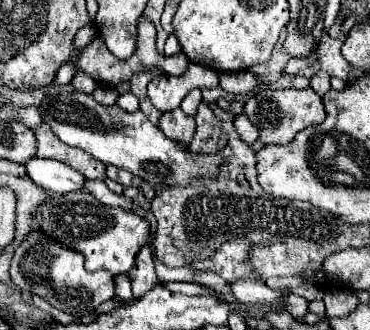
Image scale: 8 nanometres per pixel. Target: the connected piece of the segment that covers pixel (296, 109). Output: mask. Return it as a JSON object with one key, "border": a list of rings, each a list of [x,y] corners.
{"border":[[[296,88],[262,90],[256,96],[246,100],[244,114],[260,130],[258,142],[262,142],[262,144],[290,144],[300,130],[304,130],[308,126],[322,124],[326,118],[322,98],[312,88],[304,88],[304,90],[296,90]]]}

